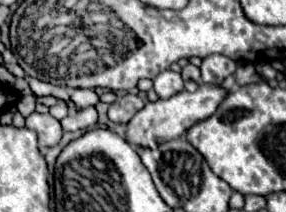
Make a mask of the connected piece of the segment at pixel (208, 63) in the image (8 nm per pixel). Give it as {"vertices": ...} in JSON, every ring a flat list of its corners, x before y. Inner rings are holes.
{"vertices":[[209,55,201,63,201,79,209,85,219,85,225,77,233,75,237,63,225,55]]}

